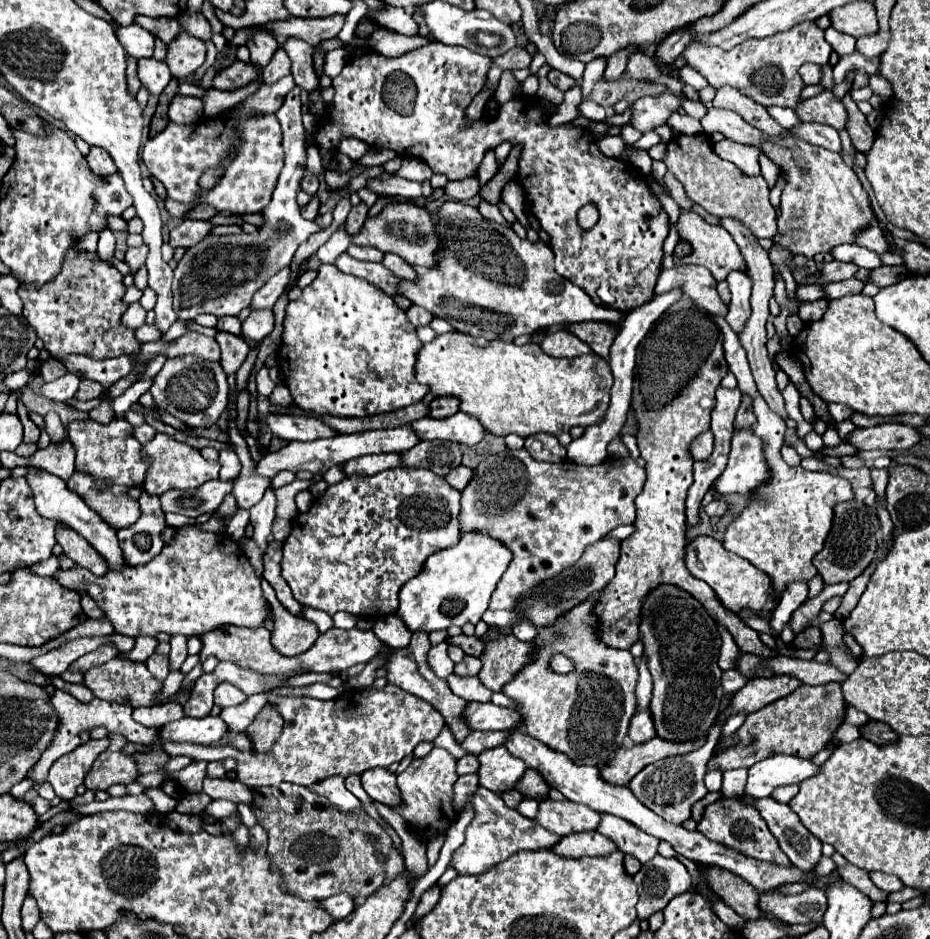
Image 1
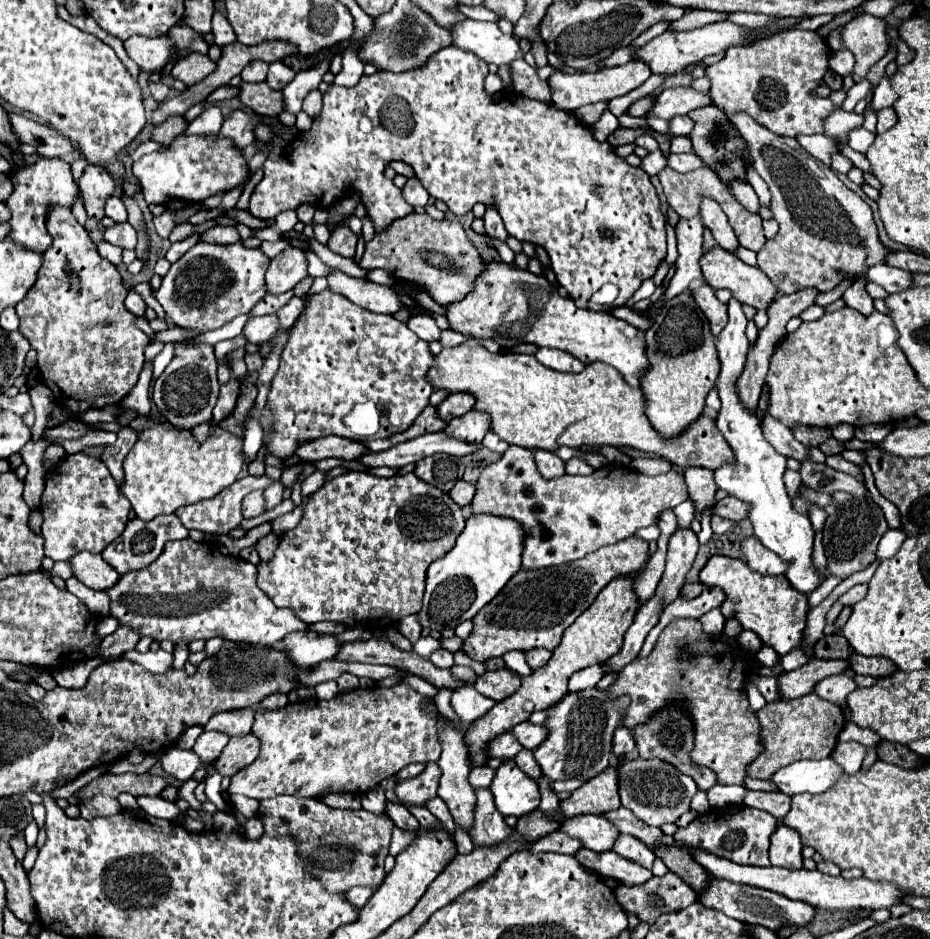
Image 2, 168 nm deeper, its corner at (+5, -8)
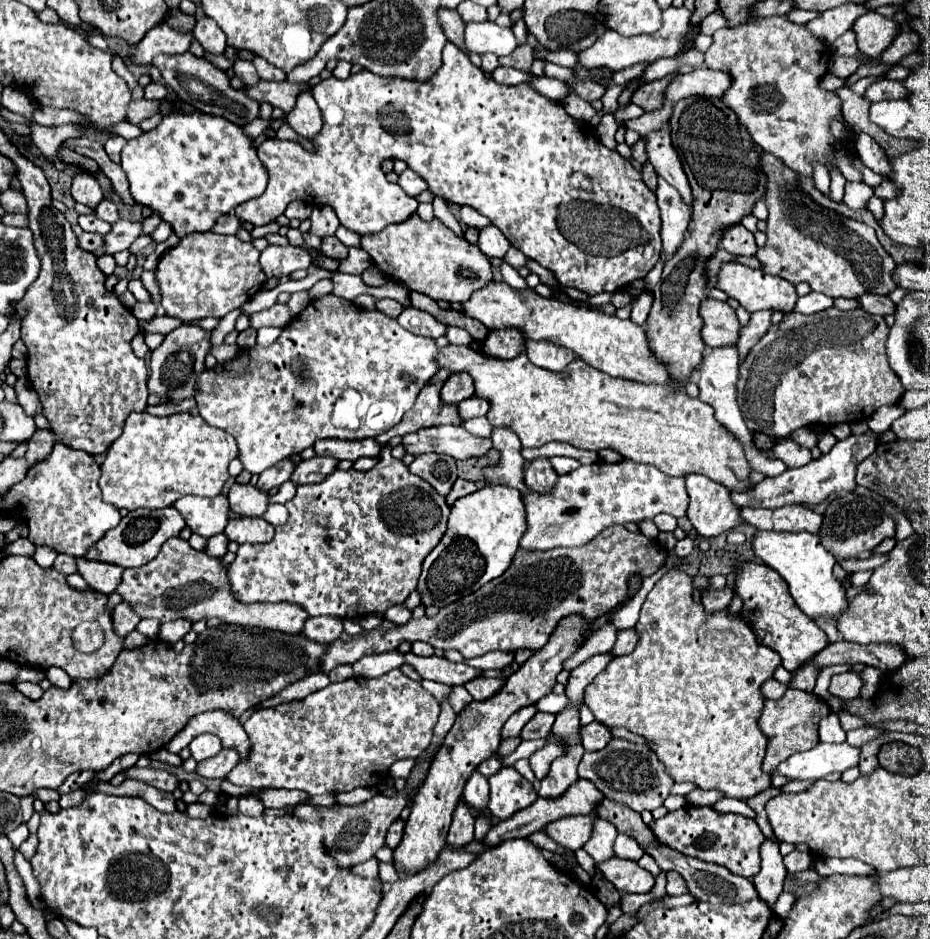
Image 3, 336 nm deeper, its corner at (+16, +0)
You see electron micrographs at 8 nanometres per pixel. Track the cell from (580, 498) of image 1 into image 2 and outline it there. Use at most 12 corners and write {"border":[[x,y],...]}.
{"border":[[509,445],[471,513],[527,531],[523,569],[569,563],[687,499],[675,469],[547,481]]}

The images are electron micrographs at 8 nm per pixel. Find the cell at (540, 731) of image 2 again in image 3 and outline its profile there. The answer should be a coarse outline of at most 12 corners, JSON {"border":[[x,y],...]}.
{"border":[[536,713],[524,725],[522,739],[548,737],[554,713]]}

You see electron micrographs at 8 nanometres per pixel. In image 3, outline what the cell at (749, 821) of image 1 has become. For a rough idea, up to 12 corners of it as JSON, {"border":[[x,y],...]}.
{"border":[[712,807],[656,819],[668,847],[728,867],[760,871],[758,823]]}

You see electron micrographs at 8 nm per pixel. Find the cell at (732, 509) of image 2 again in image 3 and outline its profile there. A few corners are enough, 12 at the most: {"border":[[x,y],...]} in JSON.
{"border":[[850,435],[804,467],[766,477],[742,493],[738,507],[822,503],[854,491],[858,459],[878,435]]}

